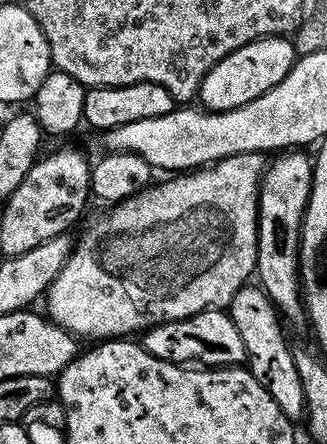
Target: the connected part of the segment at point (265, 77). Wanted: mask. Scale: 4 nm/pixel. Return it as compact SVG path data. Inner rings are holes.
M287 37L258 39L241 49L237 49L220 61L204 77L199 86L198 102L209 111L228 111L237 109L273 89L273 85L281 82L295 64L297 52L294 42Z

